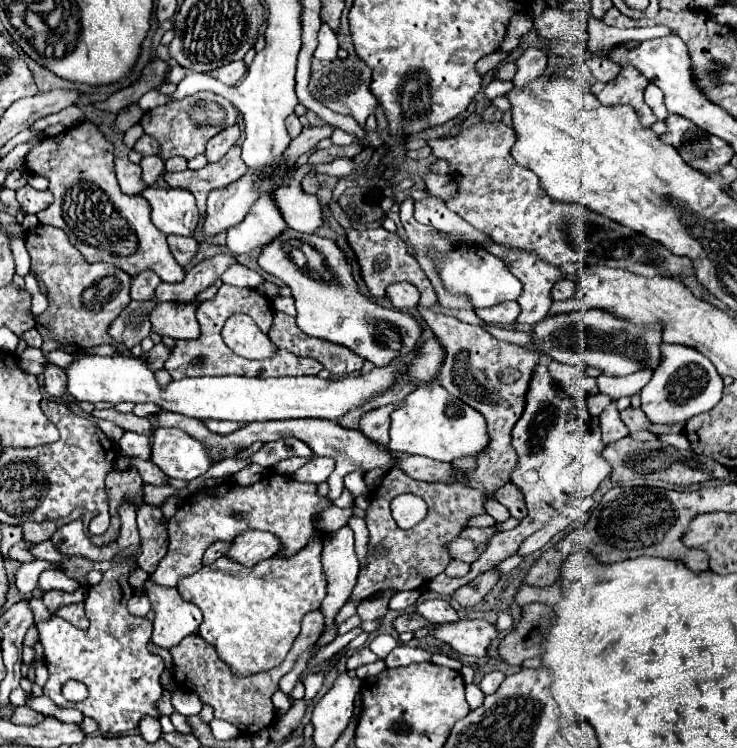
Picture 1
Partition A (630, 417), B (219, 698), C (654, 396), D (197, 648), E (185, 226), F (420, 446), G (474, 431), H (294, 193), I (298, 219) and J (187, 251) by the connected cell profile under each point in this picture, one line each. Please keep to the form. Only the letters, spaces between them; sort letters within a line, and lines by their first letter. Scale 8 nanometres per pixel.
A
B D
C
E
F G
H I
J

